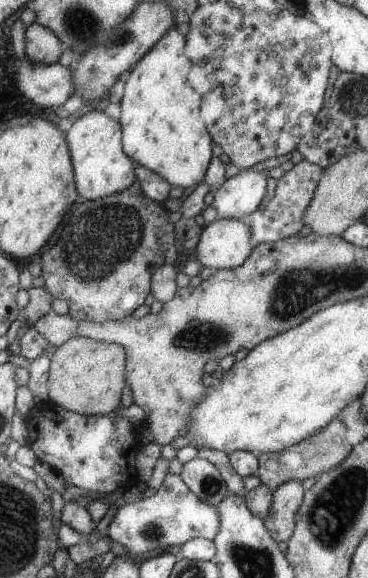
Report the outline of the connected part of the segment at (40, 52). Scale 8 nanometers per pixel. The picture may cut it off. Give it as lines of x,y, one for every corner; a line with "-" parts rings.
37,23
26,27
24,41
24,56
36,64
55,64
62,54
59,39
49,29
43,29

